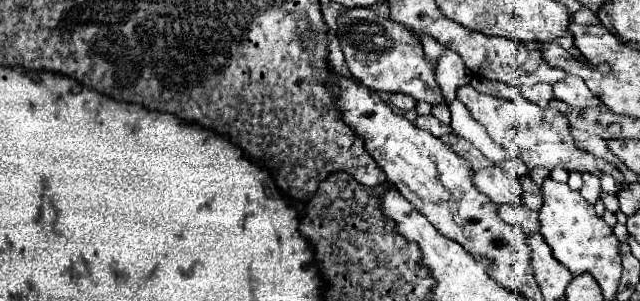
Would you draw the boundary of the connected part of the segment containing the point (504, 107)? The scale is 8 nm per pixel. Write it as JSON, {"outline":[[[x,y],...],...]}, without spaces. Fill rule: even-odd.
{"outline":[[[463,85],[457,89],[457,99],[471,111],[473,119],[477,123],[481,123],[487,129],[487,135],[507,151],[509,159],[523,159],[523,163],[529,169],[535,167],[561,167],[565,171],[589,171],[593,175],[597,173],[611,173],[615,177],[617,183],[623,183],[621,173],[607,161],[593,157],[591,153],[579,151],[575,147],[575,139],[569,135],[569,123],[565,119],[563,113],[559,113],[557,109],[541,109],[537,105],[531,105],[527,99],[497,99],[491,95],[483,95],[479,91],[475,91],[471,85]]]}

